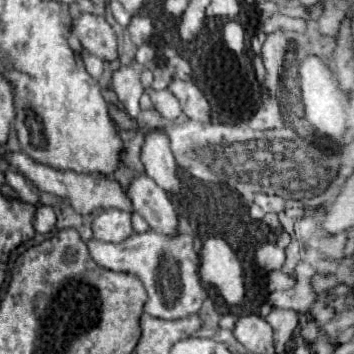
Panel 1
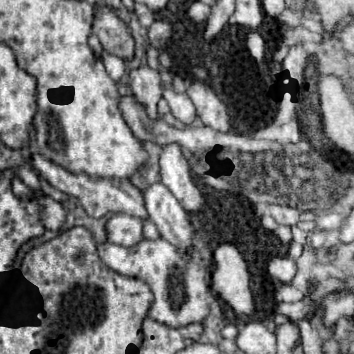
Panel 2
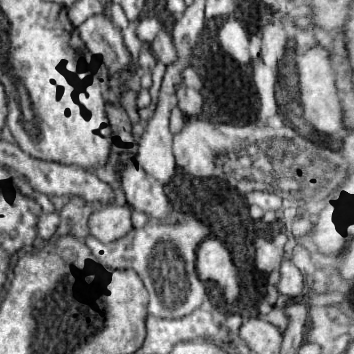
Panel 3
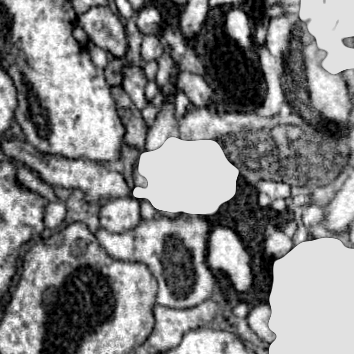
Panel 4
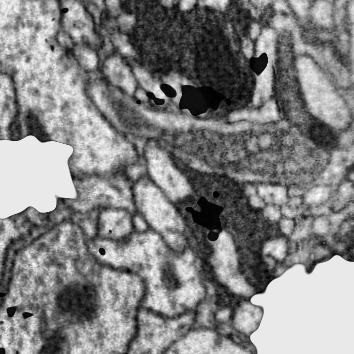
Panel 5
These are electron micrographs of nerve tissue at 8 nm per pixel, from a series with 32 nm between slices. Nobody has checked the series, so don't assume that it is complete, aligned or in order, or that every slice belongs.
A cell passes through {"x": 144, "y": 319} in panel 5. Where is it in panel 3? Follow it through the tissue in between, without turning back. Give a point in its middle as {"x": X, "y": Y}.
{"x": 162, "y": 333}

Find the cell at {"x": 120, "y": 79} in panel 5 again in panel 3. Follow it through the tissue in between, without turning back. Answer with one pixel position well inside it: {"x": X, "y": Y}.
{"x": 128, "y": 97}

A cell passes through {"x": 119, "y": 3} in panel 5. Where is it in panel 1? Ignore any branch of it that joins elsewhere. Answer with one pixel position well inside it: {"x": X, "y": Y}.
{"x": 122, "y": 16}

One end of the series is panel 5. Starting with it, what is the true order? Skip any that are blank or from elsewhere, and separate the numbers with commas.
5, 2, 1, 4, 3

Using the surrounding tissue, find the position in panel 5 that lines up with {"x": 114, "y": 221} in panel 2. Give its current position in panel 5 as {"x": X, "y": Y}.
{"x": 102, "y": 215}

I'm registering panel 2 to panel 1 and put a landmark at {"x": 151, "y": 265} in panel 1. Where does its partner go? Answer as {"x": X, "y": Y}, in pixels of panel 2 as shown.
{"x": 160, "y": 270}

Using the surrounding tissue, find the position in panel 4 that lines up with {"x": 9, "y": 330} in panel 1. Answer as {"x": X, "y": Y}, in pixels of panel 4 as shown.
{"x": 20, "y": 323}

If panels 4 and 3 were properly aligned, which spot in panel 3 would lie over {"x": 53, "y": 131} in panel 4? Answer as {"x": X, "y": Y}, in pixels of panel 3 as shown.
{"x": 46, "y": 139}

